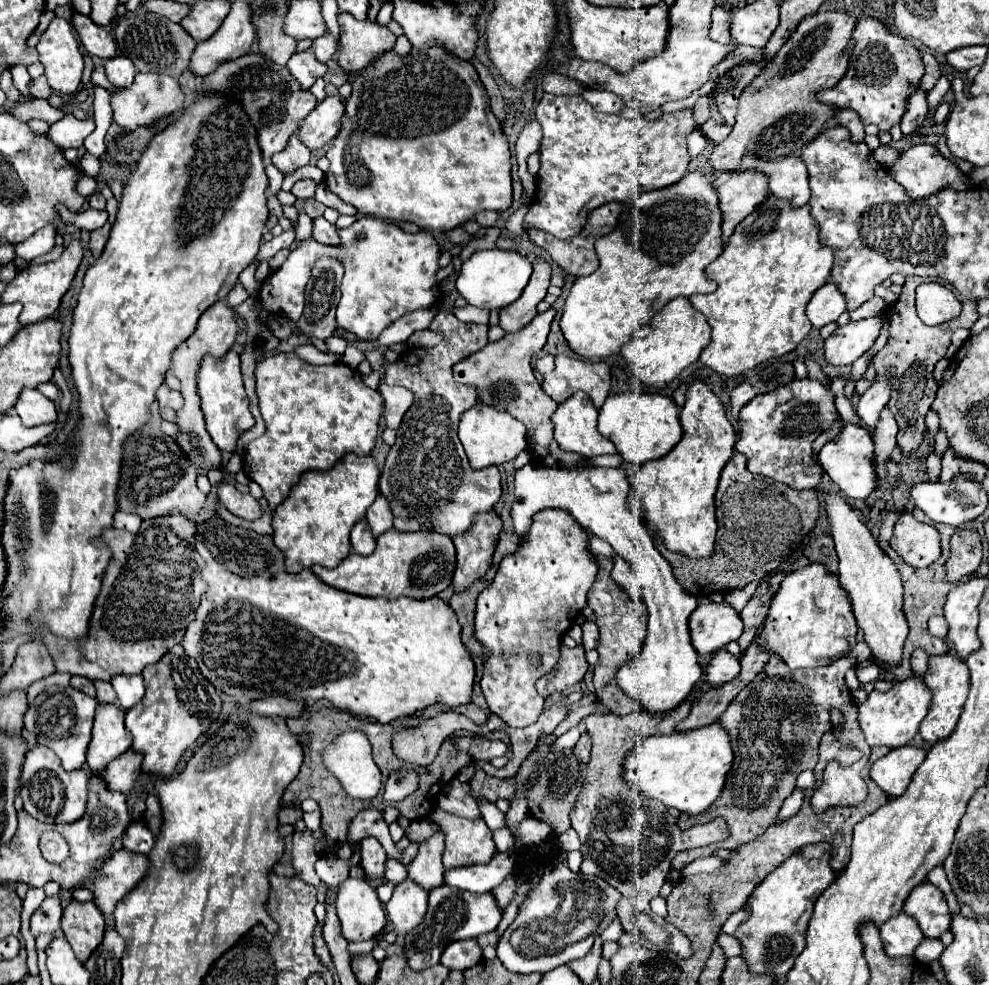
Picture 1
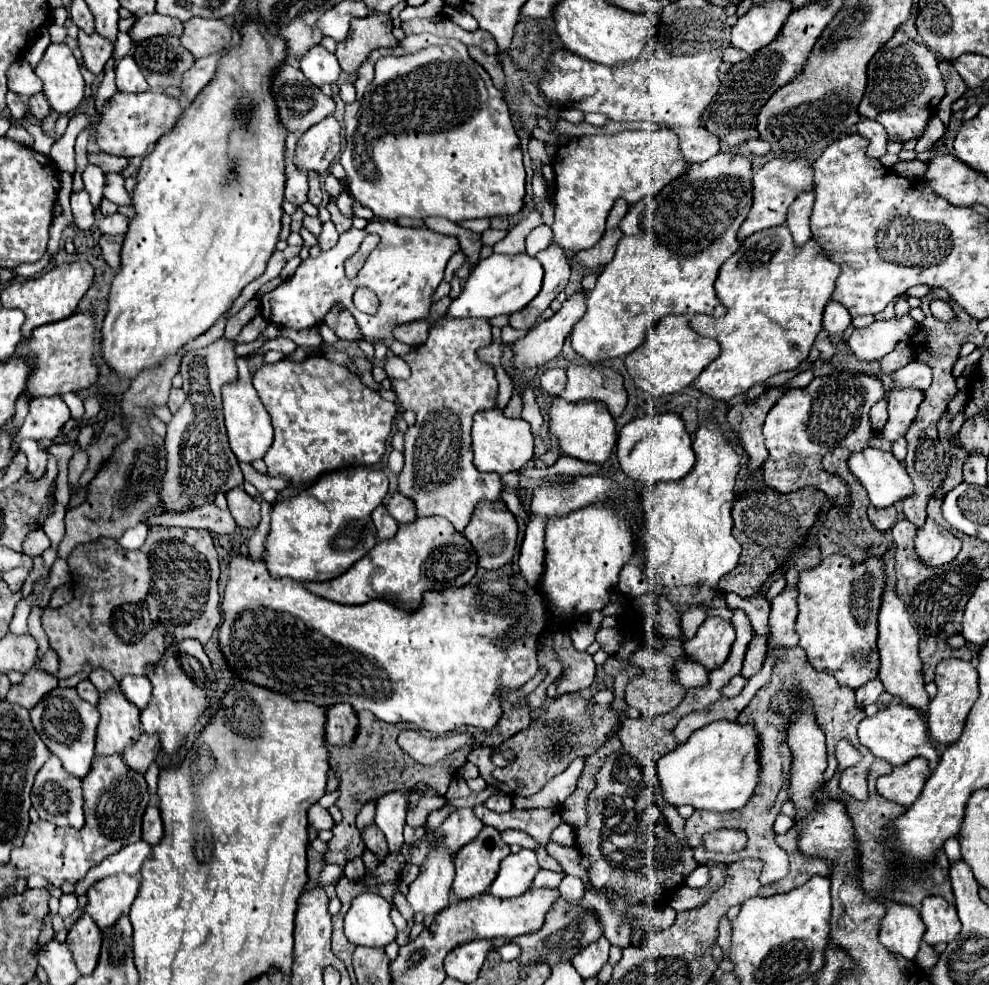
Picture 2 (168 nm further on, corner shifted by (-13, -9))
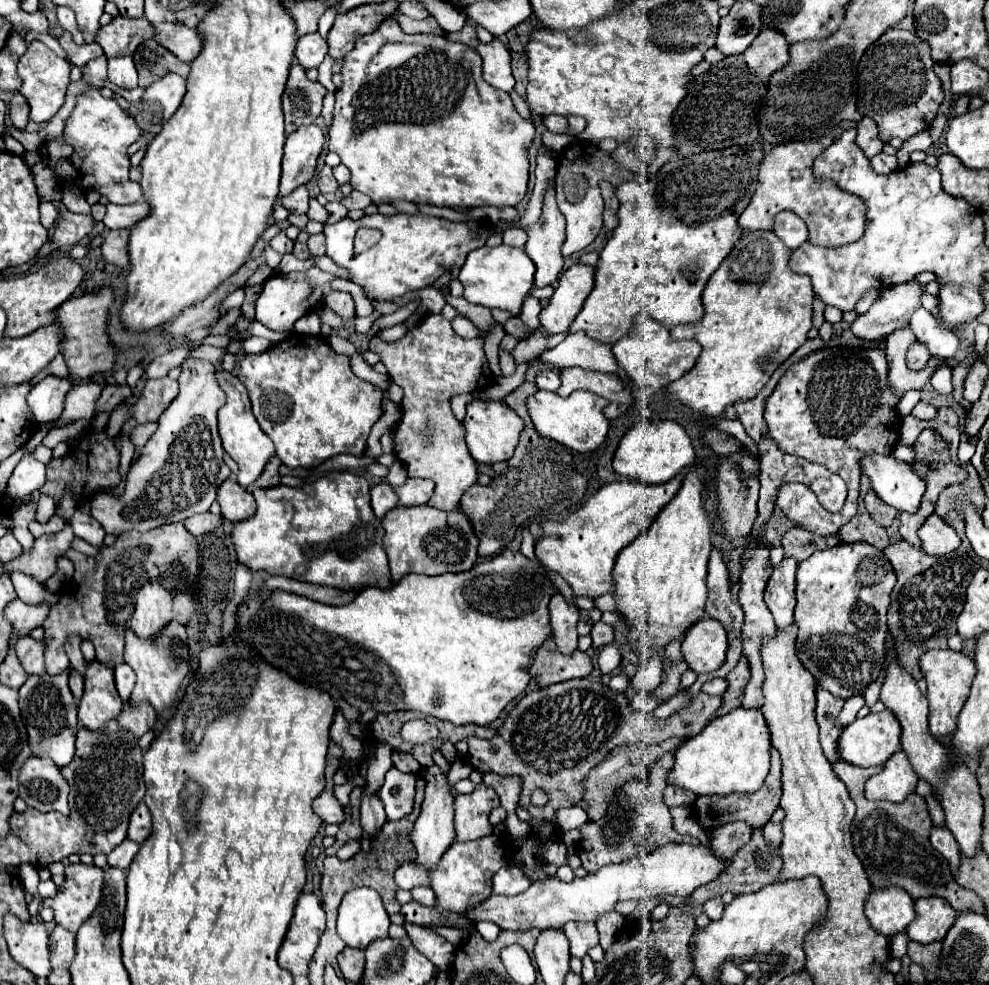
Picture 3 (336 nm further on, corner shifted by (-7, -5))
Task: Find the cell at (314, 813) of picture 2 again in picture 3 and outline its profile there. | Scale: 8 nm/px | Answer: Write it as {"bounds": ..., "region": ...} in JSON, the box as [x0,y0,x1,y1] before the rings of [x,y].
{"bounds":[313,790,345,824],"region":[[[323,790],[315,800],[313,800],[313,810],[317,816],[323,818],[325,824],[341,824],[345,818],[343,806],[337,802],[333,790]]]}

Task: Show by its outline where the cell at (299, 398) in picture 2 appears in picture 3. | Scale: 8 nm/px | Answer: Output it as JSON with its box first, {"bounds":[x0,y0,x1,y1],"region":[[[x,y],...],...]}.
{"bounds":[237,332,383,468],"region":[[[291,332],[285,340],[269,346],[261,354],[245,354],[239,360],[237,378],[245,384],[251,410],[261,430],[273,440],[275,456],[289,468],[313,468],[337,454],[363,456],[371,426],[381,418],[383,390],[351,372],[349,356],[337,354],[321,336]]]}

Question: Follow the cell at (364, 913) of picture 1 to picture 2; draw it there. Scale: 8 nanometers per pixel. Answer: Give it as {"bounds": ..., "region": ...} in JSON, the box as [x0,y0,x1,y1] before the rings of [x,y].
{"bounds":[345,892,397,946],"region":[[[375,892],[359,894],[345,914],[345,936],[357,946],[387,946],[397,936],[389,912],[391,904],[383,896]]]}

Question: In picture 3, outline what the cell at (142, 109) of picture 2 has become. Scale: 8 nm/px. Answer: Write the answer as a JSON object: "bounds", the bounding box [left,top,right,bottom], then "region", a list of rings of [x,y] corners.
{"bounds":[53,55,141,204],"region":[[[102,55],[90,61],[82,68],[82,78],[85,88],[75,102],[73,112],[65,120],[63,140],[65,144],[75,148],[75,154],[57,160],[53,166],[53,178],[63,188],[73,192],[75,196],[83,196],[89,190],[97,190],[107,196],[113,204],[133,204],[141,198],[141,186],[129,182],[131,162],[127,158],[127,148],[139,138],[141,130],[135,124],[133,116],[119,108],[115,100],[107,100],[101,96],[100,89],[107,80],[107,58]]]}

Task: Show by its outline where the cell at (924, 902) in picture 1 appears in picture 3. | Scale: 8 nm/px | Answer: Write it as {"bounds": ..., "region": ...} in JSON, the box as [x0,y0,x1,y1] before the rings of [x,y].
{"bounds":[905,898,957,944],"region":[[[921,898],[915,900],[915,920],[905,930],[907,936],[919,944],[931,944],[943,940],[953,926],[957,912],[949,902],[941,898]]]}

